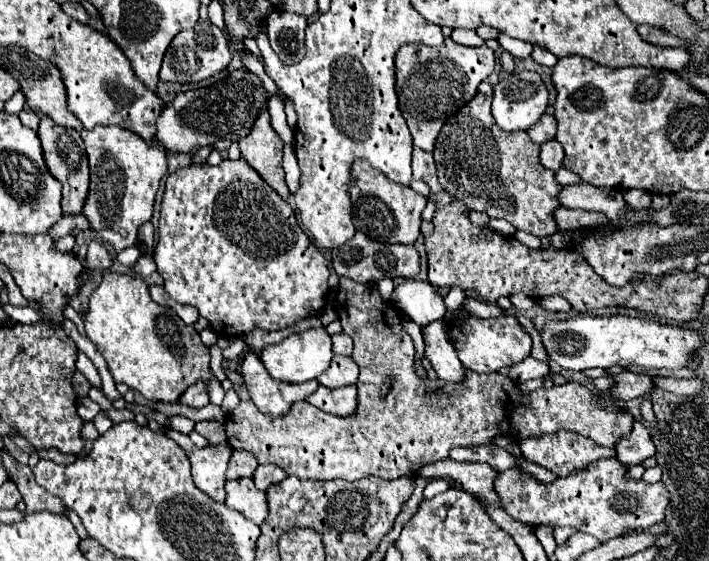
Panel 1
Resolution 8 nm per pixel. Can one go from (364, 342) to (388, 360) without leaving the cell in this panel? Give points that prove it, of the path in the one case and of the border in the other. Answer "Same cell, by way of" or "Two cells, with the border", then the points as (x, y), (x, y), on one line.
Same cell, by way of (376, 350)

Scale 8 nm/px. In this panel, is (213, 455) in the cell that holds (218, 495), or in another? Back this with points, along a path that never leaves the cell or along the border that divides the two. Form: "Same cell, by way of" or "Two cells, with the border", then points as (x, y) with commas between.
Same cell, by way of (213, 494)

